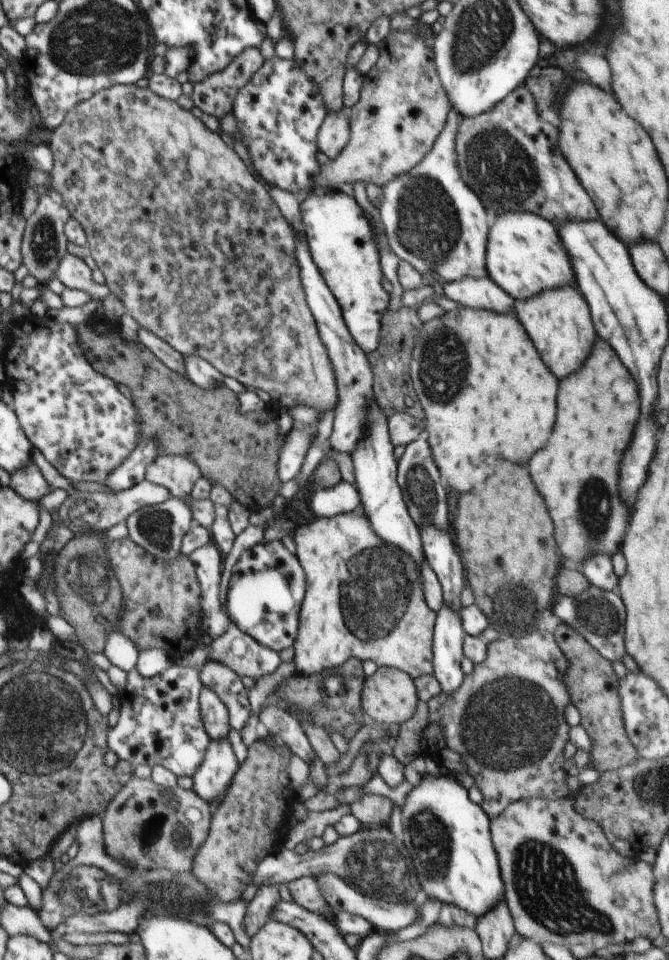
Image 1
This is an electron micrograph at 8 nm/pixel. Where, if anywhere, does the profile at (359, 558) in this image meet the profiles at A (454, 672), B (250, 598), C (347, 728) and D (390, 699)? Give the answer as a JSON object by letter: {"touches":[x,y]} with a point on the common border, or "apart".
{"A":{"touches":[432,642]},"B":{"touches":[303,597]},"C":{"touches":[312,673]},"D":{"touches":[399,669]}}

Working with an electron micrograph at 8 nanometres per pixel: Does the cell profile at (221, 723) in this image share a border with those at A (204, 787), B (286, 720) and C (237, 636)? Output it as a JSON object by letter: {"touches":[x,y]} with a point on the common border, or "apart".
{"A":{"touches":[218,740]},"B":"apart","C":"apart"}

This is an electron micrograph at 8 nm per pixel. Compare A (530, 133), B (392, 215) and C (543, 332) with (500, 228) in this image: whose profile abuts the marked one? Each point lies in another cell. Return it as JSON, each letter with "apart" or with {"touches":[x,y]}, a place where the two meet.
{"A":{"touches":[531,213]},"B":{"touches":[486,249]},"C":{"touches":[546,290]}}

